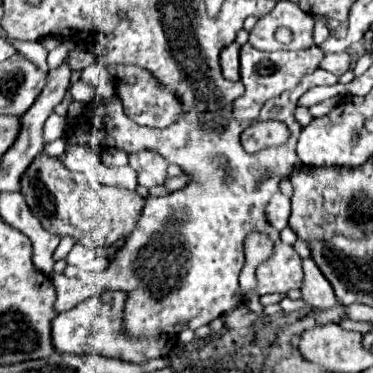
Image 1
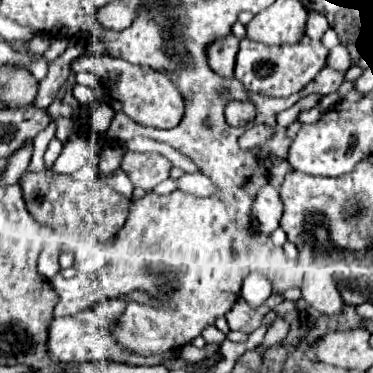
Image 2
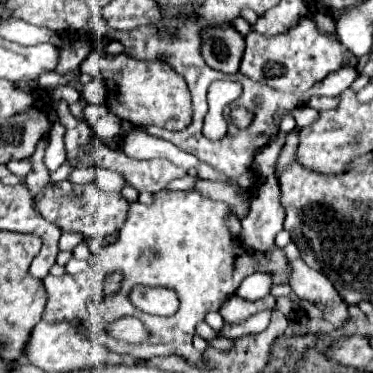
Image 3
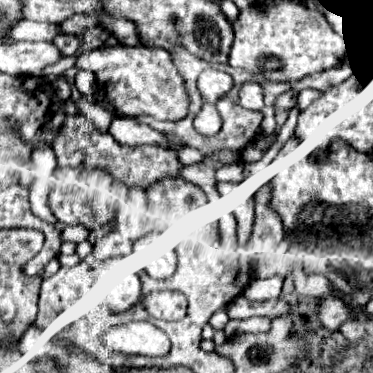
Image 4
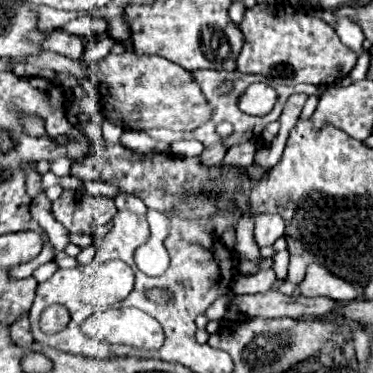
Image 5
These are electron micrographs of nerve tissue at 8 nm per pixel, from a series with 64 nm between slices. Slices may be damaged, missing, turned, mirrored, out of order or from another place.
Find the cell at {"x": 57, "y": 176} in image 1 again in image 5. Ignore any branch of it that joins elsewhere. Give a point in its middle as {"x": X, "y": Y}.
{"x": 81, "y": 213}

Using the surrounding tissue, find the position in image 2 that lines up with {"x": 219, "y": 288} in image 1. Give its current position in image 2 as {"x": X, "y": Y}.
{"x": 223, "y": 292}

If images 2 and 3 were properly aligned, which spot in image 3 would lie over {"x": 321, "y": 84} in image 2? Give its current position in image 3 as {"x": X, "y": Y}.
{"x": 326, "y": 85}

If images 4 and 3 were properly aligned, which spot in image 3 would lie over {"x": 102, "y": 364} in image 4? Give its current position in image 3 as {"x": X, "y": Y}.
{"x": 93, "y": 356}

